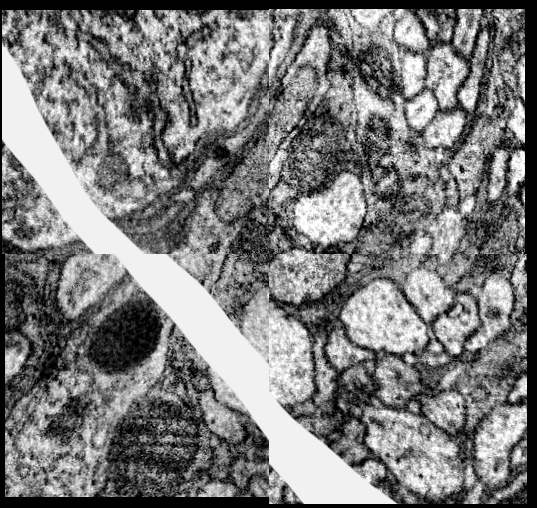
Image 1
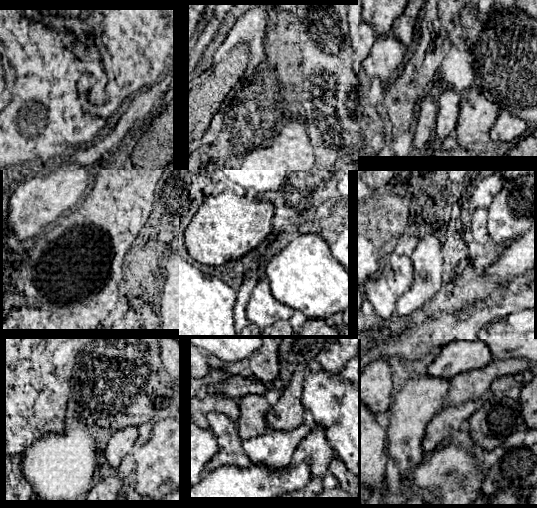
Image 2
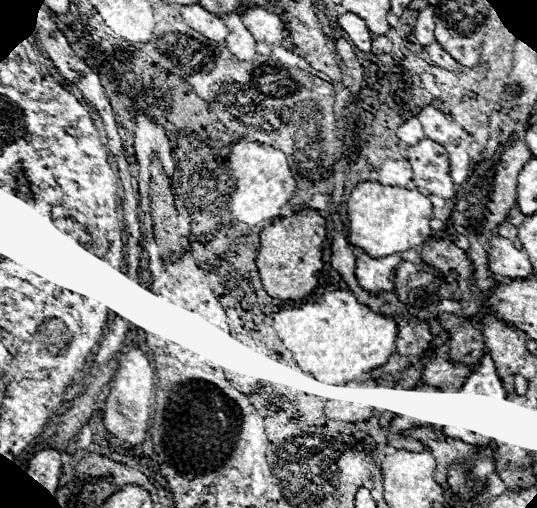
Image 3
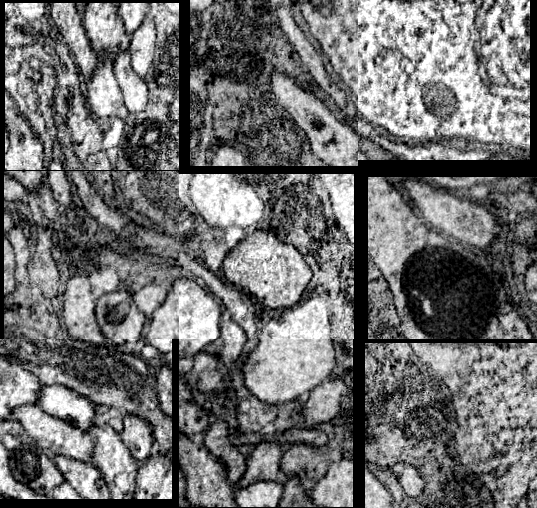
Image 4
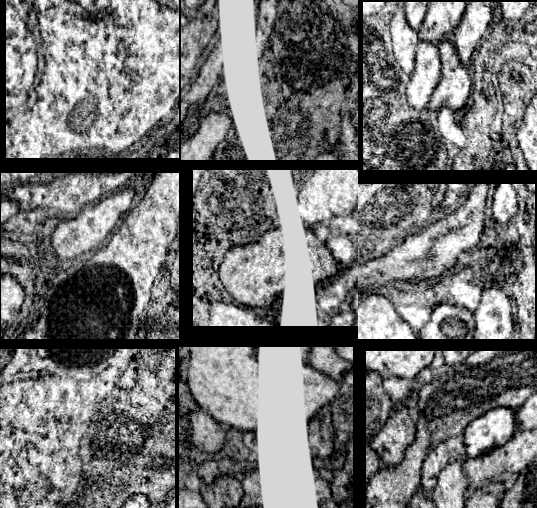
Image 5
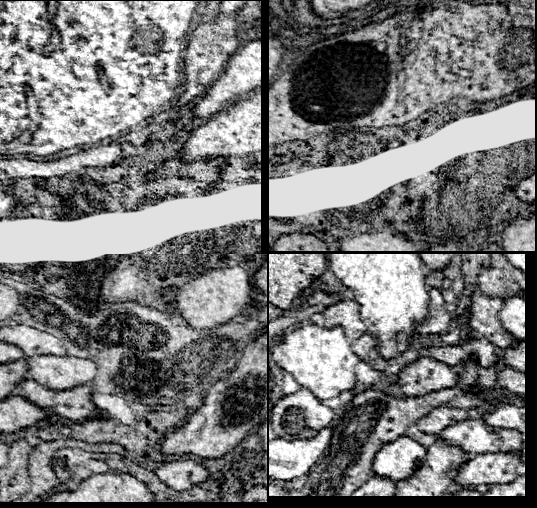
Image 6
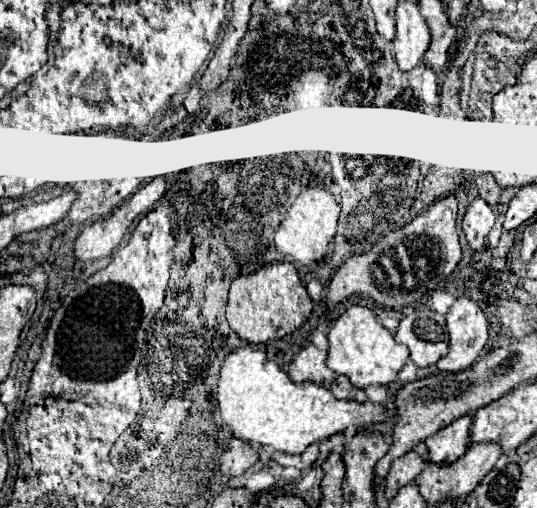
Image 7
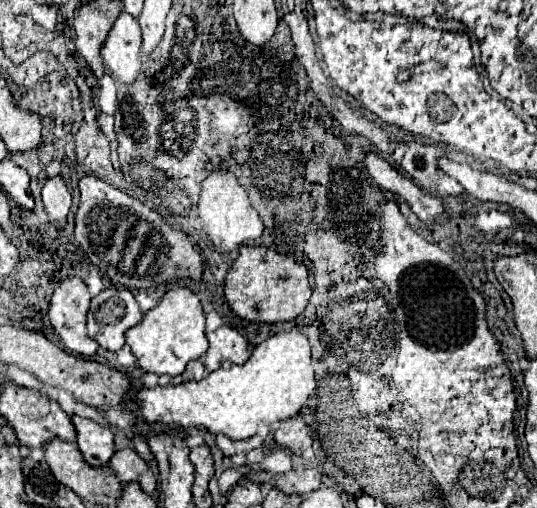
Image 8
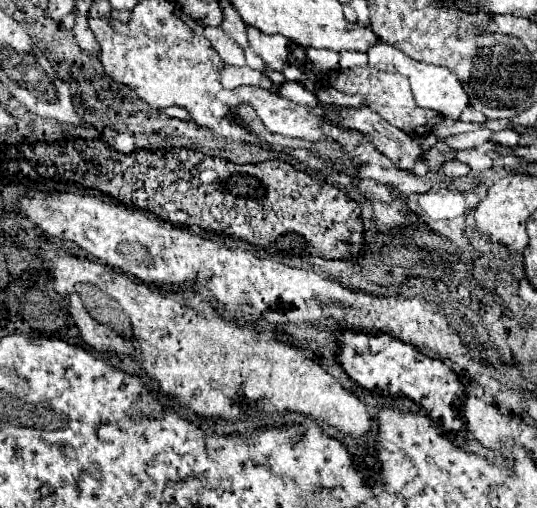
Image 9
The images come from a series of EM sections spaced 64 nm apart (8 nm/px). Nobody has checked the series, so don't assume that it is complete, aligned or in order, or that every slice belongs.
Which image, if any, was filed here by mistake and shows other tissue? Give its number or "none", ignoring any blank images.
9

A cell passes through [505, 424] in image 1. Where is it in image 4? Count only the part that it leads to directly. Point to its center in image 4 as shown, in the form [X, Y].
[118, 467]

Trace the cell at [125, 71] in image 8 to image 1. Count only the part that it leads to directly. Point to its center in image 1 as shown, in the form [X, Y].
[420, 110]

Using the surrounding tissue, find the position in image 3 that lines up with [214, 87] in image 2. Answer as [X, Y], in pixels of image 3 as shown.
[158, 180]

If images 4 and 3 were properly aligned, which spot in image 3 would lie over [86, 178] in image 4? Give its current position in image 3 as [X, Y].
[337, 55]

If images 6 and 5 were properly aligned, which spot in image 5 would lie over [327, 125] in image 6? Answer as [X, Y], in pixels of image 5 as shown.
[134, 305]

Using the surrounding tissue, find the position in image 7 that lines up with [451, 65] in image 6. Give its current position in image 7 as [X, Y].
[77, 447]

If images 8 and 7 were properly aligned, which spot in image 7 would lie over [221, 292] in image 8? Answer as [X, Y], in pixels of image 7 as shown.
[314, 312]

